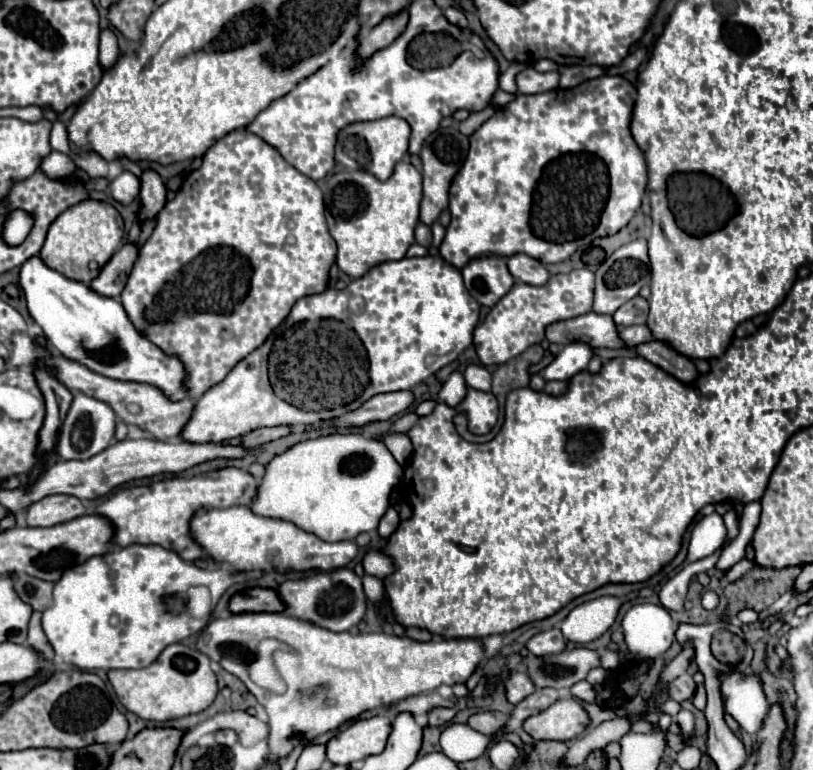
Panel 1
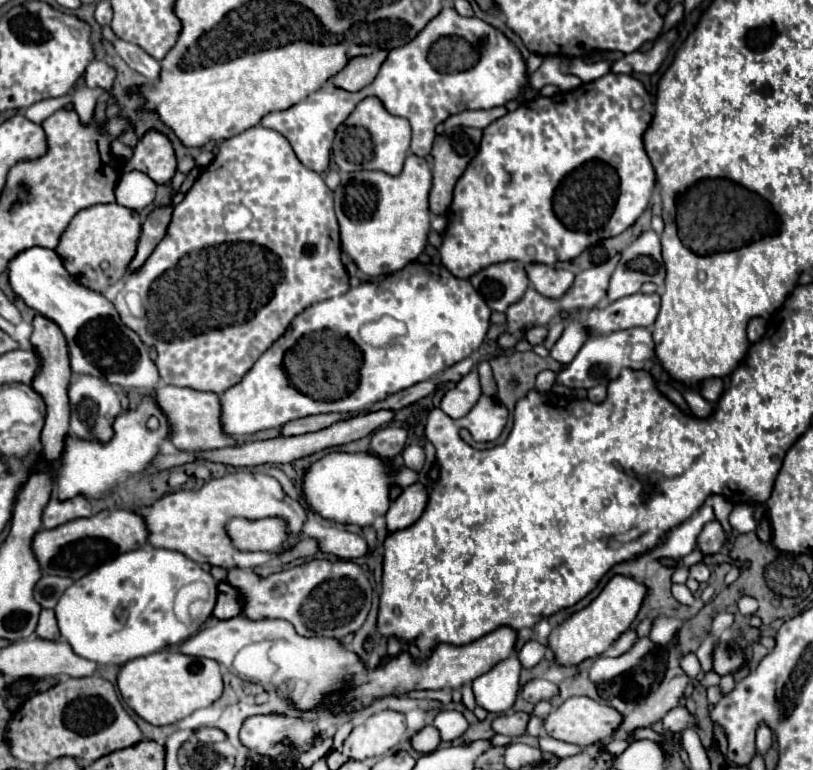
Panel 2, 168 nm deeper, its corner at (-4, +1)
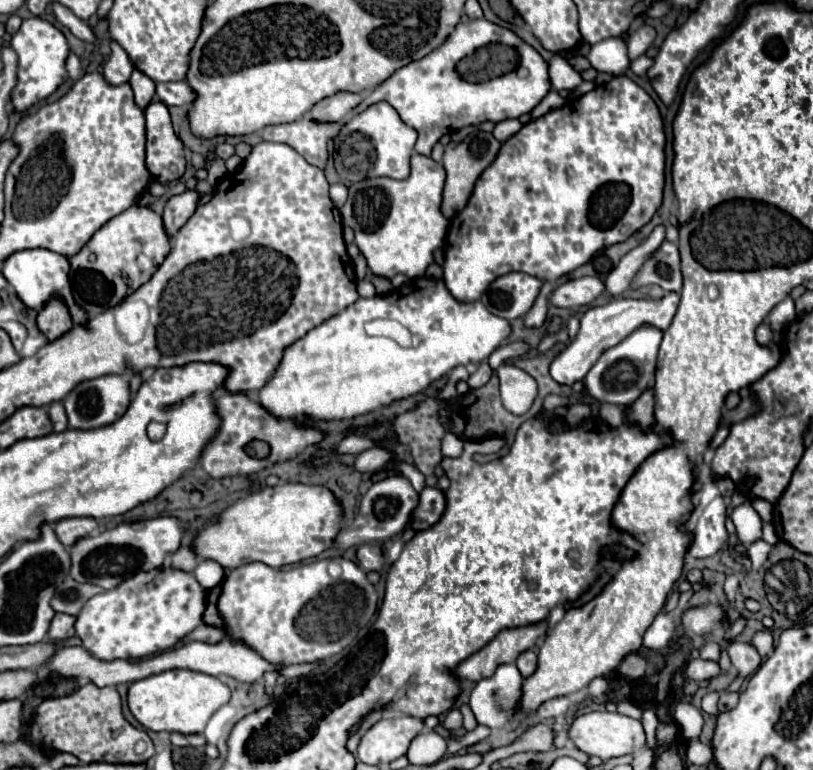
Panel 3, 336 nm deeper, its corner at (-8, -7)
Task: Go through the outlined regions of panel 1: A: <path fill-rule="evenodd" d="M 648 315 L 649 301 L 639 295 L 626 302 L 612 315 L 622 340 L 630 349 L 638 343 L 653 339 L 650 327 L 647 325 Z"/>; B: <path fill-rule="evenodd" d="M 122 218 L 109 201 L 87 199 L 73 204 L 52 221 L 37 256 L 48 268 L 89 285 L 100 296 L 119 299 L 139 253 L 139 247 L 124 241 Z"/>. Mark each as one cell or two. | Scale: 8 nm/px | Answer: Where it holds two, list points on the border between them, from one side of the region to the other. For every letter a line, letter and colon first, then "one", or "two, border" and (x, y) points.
A: two, border (646, 324), (626, 325), (619, 329)
B: two, border (124, 241), (98, 270), (98, 273), (89, 284)

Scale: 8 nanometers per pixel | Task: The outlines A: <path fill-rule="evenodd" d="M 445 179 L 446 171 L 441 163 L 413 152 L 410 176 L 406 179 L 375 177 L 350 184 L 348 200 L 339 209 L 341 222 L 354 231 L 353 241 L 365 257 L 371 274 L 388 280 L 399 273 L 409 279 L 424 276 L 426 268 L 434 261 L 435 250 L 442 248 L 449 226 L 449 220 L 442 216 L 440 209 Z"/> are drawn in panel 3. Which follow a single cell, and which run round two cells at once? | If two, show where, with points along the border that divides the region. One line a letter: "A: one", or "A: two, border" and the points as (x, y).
A: one

